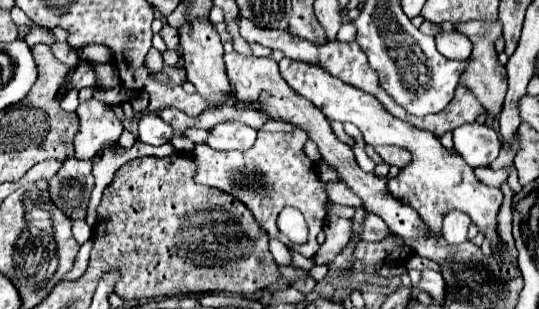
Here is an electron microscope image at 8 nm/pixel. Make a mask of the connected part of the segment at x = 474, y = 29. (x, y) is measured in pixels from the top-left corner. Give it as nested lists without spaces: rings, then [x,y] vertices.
[[[469,20],[469,22],[461,22],[455,26],[457,32],[465,34],[471,44],[473,44],[473,52],[471,56],[465,60],[467,66],[459,76],[459,84],[469,88],[477,100],[487,108],[489,114],[499,114],[501,106],[503,106],[503,98],[507,92],[507,74],[505,74],[505,66],[499,64],[497,60],[497,52],[495,52],[495,40],[501,36],[501,22],[487,22],[487,20]]]

